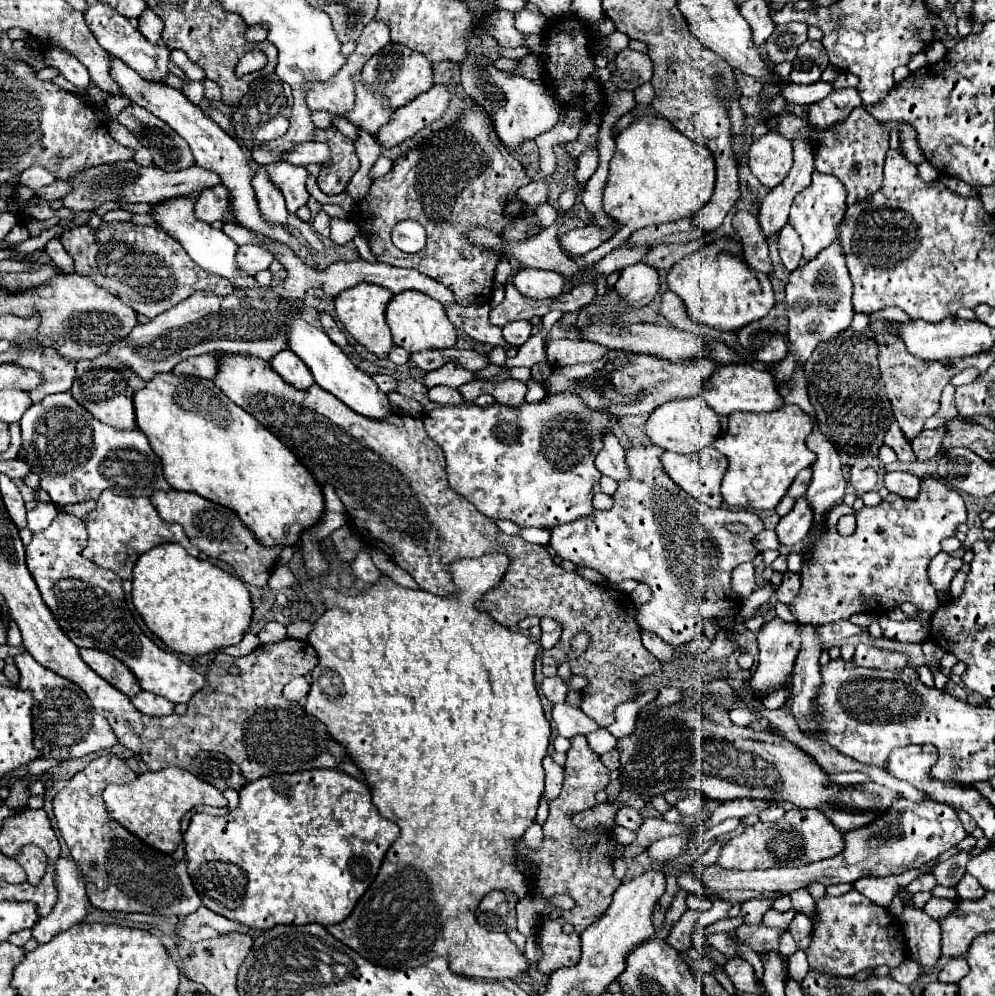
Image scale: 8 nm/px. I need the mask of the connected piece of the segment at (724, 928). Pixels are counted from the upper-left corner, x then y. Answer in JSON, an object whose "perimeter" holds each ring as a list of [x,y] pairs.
{"perimeter":[[[740,916],[733,919],[725,918],[725,919],[719,920],[707,926],[704,929],[704,932],[705,932],[704,938],[706,940],[709,934],[712,934],[715,932],[727,933],[729,931],[734,930],[734,928],[741,926],[742,924],[743,924],[743,920]]]}

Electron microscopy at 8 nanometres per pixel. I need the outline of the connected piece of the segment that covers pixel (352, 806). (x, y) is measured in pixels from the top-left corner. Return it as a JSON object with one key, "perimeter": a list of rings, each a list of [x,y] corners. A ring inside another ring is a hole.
{"perimeter":[[[309,770],[309,772],[293,772],[293,774],[283,774],[283,776],[279,776],[279,774],[277,776],[265,776],[265,778],[247,782],[239,790],[239,796],[241,796],[239,806],[223,818],[209,816],[209,814],[195,814],[191,818],[187,832],[183,834],[183,842],[185,842],[185,854],[187,854],[187,870],[189,870],[189,876],[193,880],[197,894],[203,900],[203,906],[207,906],[209,910],[213,910],[217,914],[223,914],[225,918],[231,918],[231,920],[243,924],[247,928],[253,928],[253,930],[267,930],[267,928],[273,928],[277,924],[311,924],[311,922],[317,922],[317,924],[329,926],[329,924],[343,922],[353,912],[357,900],[365,894],[365,890],[375,880],[389,846],[399,836],[399,828],[395,826],[395,822],[385,820],[379,814],[379,810],[373,806],[369,788],[363,782],[355,780],[353,776],[337,772],[337,770]]]}

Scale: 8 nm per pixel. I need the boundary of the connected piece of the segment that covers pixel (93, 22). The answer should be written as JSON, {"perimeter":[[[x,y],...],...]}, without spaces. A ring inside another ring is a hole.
{"perimeter":[[[97,2],[95,6],[87,8],[85,20],[87,20],[87,26],[93,32],[93,36],[97,38],[101,48],[105,48],[111,56],[117,56],[119,60],[123,60],[143,80],[163,84],[161,78],[165,78],[165,74],[169,74],[169,48],[167,46],[151,44],[147,38],[143,38],[143,34],[135,26],[129,24],[127,18],[119,16],[111,6],[105,6],[101,2]]]}

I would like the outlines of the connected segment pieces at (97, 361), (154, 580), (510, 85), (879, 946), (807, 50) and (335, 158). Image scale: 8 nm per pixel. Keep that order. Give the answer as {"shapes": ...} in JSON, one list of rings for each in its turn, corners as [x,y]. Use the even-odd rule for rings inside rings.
{"shapes":[[[[101,354],[93,360],[79,360],[77,362],[77,378],[71,386],[73,398],[89,410],[97,420],[109,424],[119,430],[133,430],[135,428],[135,412],[133,412],[133,394],[145,386],[145,380],[125,370],[121,362],[113,362],[109,354]]],[[[161,544],[139,556],[131,596],[149,630],[173,652],[189,656],[239,644],[253,614],[247,586],[239,578],[207,560],[189,556],[181,544]]],[[[471,34],[469,52],[461,62],[461,84],[467,96],[487,110],[493,118],[493,126],[501,142],[509,148],[519,148],[527,140],[535,140],[539,134],[551,130],[561,116],[559,100],[541,84],[527,78],[515,78],[497,70],[491,62],[499,58],[499,44],[489,34]]],[[[857,890],[839,898],[825,896],[817,902],[817,914],[811,944],[805,950],[811,970],[833,976],[855,976],[869,966],[887,964],[895,968],[905,960],[905,936],[899,920]]],[[[805,40],[797,50],[797,58],[793,60],[789,78],[793,84],[811,84],[821,78],[821,72],[827,66],[829,60],[823,50],[823,44],[817,40]]],[[[315,128],[313,140],[325,142],[329,146],[329,166],[321,166],[317,178],[320,190],[329,196],[345,192],[345,186],[359,170],[359,158],[355,154],[353,142],[345,138],[337,128]]]]}

